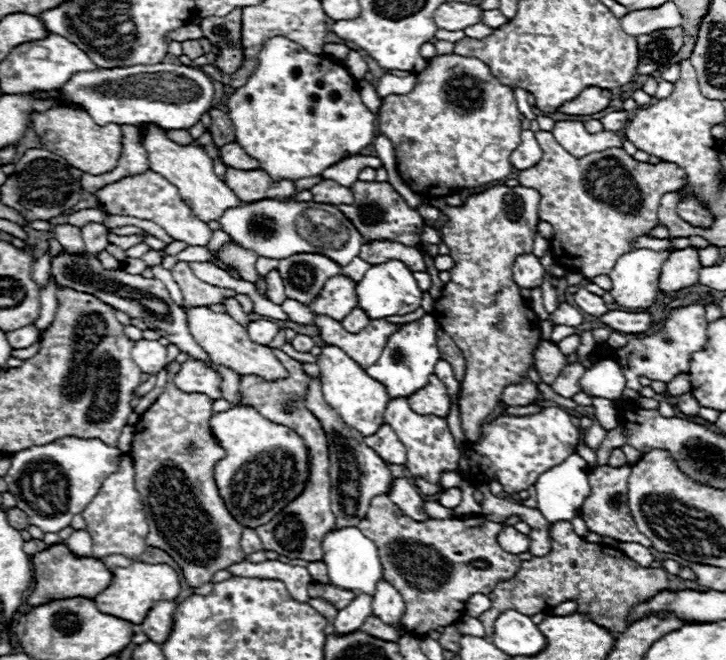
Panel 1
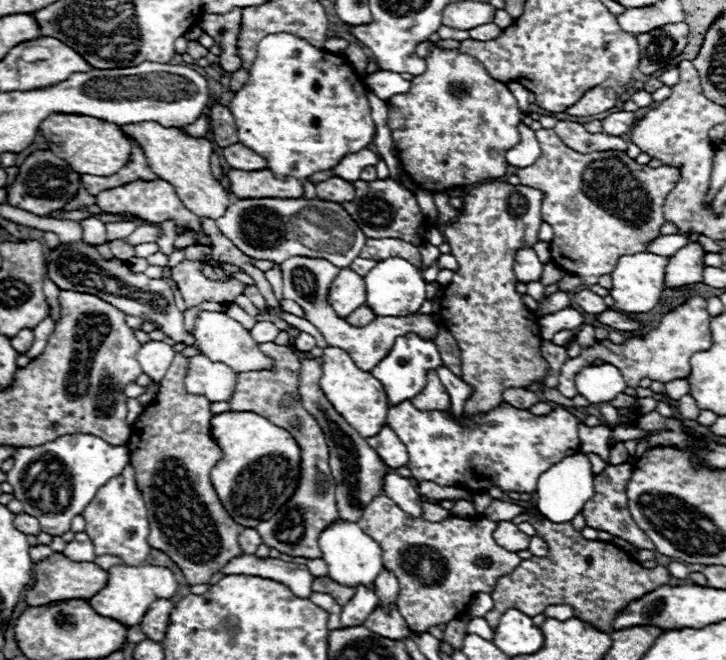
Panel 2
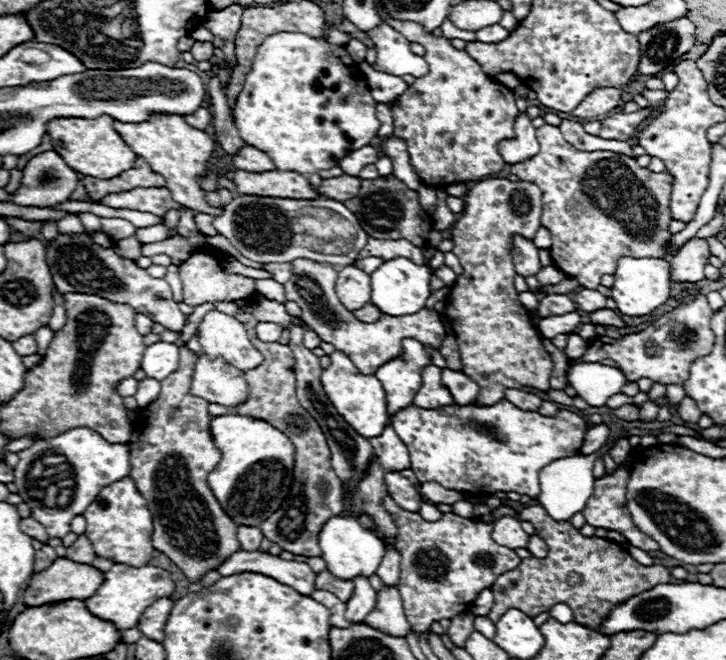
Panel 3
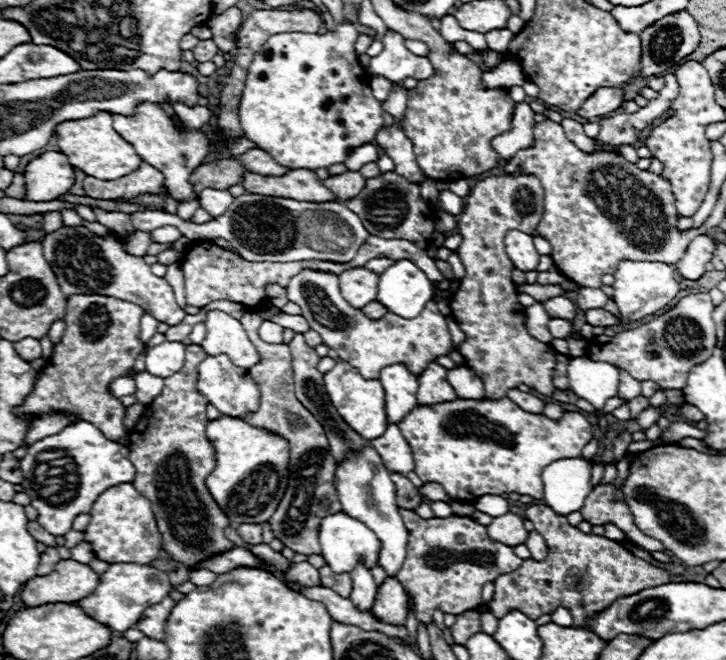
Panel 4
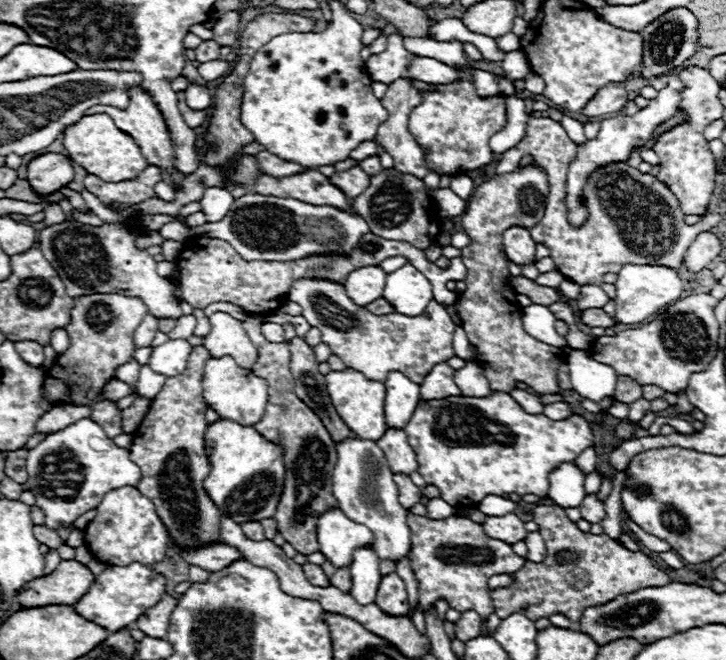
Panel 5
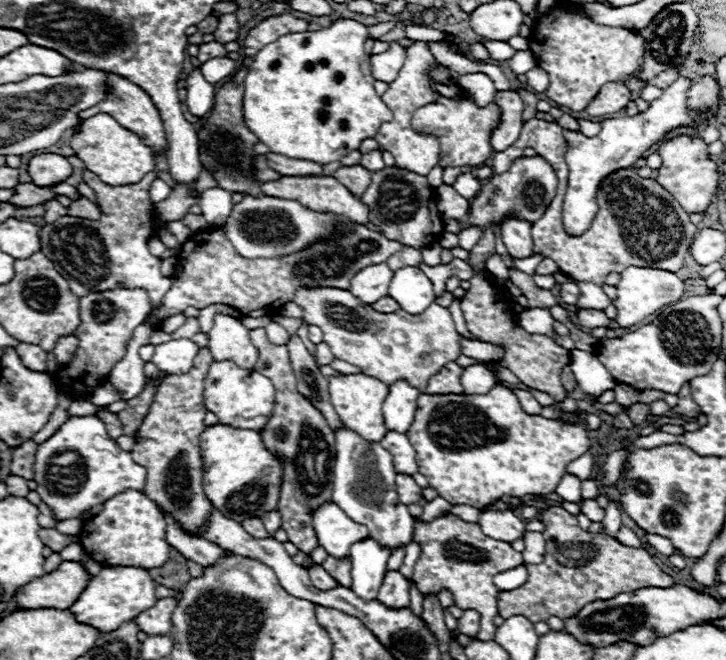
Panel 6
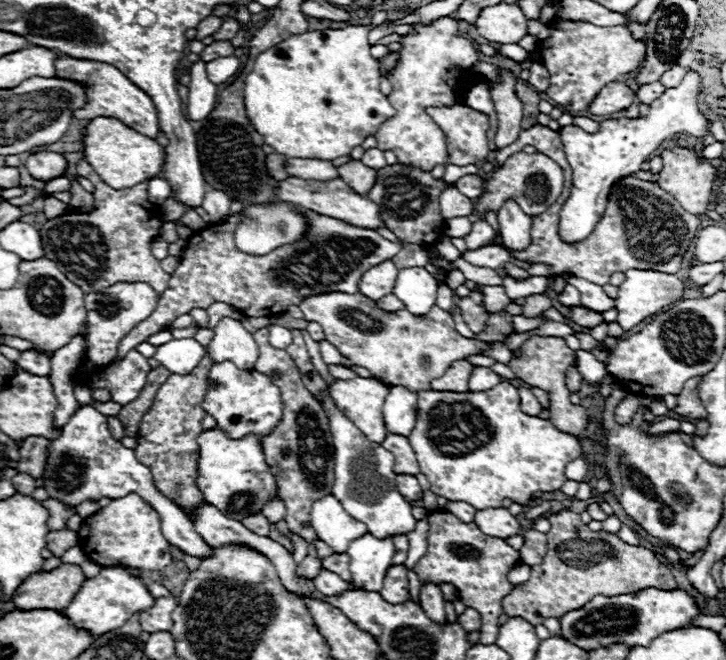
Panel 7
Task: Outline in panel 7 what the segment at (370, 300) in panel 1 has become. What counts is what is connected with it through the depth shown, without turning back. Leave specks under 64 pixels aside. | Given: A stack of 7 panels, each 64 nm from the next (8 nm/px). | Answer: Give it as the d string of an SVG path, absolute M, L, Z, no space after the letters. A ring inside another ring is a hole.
M402 268L398 272L392 294L400 298L408 312L424 316L436 302L438 282L426 268Z

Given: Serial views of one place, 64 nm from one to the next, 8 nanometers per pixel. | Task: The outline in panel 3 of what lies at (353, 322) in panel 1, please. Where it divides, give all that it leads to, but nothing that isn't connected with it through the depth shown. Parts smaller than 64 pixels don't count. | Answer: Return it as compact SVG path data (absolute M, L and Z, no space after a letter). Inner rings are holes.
M366 304L364 308L358 308L358 310L354 312L354 316L356 316L358 320L364 320L364 322L374 322L374 320L378 320L378 318L382 316L382 312L380 312L378 306L374 306L374 304Z

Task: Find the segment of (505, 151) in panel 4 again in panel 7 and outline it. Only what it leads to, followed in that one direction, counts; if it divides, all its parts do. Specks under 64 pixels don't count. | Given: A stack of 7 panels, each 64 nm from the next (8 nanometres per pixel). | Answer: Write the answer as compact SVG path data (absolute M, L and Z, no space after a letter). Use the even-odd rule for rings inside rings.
M500 68L500 82L488 82L490 98L498 114L498 128L494 136L498 148L512 144L522 130L520 128L522 102L514 92L514 84L516 84L516 76L506 68Z

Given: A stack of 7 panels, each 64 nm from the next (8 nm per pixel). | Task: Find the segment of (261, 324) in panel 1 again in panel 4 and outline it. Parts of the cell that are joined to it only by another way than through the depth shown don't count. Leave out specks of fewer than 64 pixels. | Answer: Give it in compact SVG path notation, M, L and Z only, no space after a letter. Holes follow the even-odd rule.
M264 320L262 326L258 328L260 338L262 340L268 340L270 344L280 344L282 342L282 330L284 330L282 326L278 326L278 324L270 322L270 320Z

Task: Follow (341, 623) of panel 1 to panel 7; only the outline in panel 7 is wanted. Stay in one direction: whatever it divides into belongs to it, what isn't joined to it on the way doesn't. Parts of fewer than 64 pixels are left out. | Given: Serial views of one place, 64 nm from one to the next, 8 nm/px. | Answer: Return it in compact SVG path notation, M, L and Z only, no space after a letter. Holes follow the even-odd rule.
M370 532L352 540L348 548L352 582L360 584L366 592L380 592L384 586L386 570L392 566L394 542L390 536L376 538Z

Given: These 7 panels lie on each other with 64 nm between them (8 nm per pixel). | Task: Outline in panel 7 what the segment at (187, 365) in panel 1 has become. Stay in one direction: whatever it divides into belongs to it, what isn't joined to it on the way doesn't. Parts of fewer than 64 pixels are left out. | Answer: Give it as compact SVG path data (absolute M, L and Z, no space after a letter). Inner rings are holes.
M230 360L212 366L208 374L208 392L202 400L202 408L210 416L214 416L216 426L224 430L230 438L256 434L262 440L282 420L282 398L272 378L256 370L240 370Z

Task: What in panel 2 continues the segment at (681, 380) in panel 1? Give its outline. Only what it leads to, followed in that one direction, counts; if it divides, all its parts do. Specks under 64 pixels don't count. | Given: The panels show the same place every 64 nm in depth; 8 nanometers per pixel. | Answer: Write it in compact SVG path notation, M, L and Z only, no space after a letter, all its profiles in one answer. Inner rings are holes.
M672 380L666 384L666 396L672 400L680 400L684 394L688 394L688 382L686 380Z

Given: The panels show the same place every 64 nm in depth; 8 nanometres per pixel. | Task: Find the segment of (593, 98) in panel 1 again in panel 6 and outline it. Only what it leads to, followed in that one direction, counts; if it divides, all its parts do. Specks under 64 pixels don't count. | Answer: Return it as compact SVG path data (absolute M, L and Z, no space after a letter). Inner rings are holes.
M618 82L618 84L606 84L596 94L596 100L592 100L592 104L588 104L586 112L590 116L612 114L612 112L618 112L618 110L626 108L630 100L632 100L632 92L622 82Z

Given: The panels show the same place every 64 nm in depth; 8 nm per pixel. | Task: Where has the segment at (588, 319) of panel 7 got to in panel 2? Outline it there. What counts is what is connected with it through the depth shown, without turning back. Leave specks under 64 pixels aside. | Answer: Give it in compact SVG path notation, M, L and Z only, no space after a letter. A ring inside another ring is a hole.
M604 310L602 314L596 314L596 320L606 324L606 326L612 326L616 330L638 330L640 324L636 320L632 320L630 316L622 314L622 312L616 312L616 310Z

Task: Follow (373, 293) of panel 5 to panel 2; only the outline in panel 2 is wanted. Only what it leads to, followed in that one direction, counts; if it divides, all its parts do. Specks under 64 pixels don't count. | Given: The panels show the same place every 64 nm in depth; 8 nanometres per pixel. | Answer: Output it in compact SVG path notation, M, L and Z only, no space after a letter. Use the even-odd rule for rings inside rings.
M342 268L336 280L330 288L330 300L332 306L342 314L348 316L356 308L360 308L366 302L366 284L364 276L356 274L350 268Z

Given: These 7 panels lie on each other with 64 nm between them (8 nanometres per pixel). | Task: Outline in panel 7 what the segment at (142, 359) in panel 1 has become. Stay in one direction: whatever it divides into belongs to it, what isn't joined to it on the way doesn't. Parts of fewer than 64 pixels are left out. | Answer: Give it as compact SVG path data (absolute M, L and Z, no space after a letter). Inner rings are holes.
M180 338L158 346L154 358L172 374L186 376L200 364L204 354L206 346L202 346L200 342L196 342L194 338Z

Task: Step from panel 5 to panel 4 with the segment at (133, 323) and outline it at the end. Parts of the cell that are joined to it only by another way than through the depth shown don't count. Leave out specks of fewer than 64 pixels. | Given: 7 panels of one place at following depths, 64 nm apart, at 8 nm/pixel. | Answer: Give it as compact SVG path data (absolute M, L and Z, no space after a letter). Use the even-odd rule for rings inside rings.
M76 294L68 298L66 312L66 332L60 344L54 346L54 352L48 364L40 370L36 388L32 396L18 408L18 414L78 414L80 420L96 424L110 440L128 436L124 428L124 406L118 398L108 392L108 384L114 378L120 378L134 366L136 356L146 348L138 340L140 318L144 310L138 304L100 294Z

